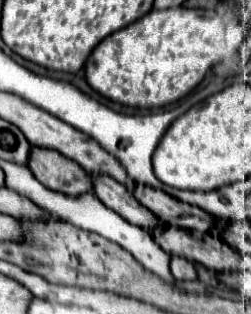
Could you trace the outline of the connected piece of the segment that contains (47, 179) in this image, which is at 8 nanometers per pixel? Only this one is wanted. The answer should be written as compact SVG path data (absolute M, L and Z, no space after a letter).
M32 147L32 159L28 167L36 179L52 191L80 197L84 193L92 193L94 189L90 175L76 161L66 159L56 151Z

